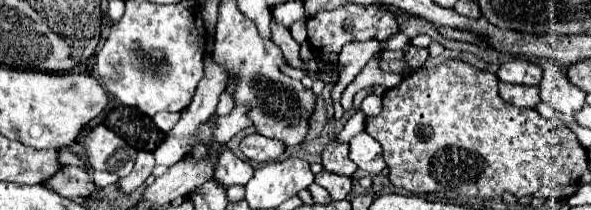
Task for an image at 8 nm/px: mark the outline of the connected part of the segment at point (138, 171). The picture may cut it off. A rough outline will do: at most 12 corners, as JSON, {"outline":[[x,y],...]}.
{"outline":[[138,152],[132,170],[118,180],[124,194],[136,188],[152,174],[154,154]]}

